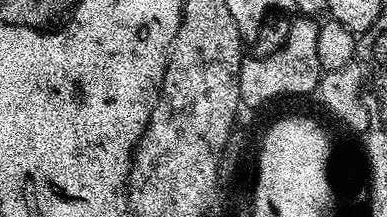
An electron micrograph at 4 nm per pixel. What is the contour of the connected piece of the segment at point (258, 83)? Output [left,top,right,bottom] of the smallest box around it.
[240,16,322,106]

